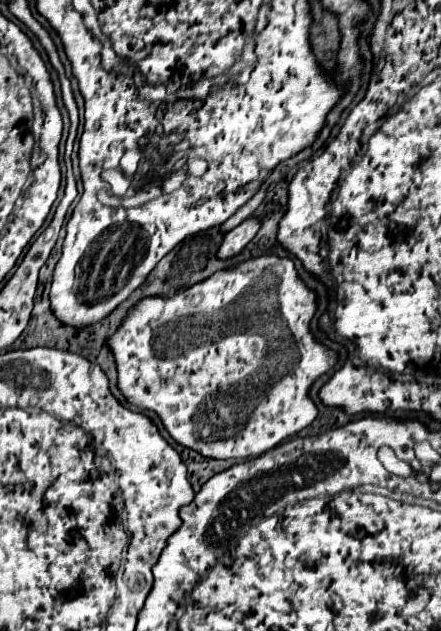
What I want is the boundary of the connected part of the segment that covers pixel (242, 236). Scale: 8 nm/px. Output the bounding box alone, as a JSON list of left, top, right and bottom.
[217,217,261,261]

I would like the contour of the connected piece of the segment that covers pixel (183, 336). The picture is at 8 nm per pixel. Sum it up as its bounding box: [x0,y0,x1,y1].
[107,255,337,459]

